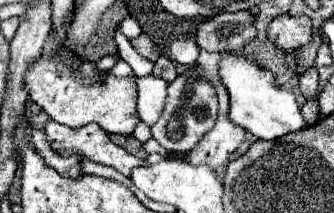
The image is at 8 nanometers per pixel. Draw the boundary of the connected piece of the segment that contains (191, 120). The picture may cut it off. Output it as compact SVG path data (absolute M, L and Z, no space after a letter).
M198 64L186 66L186 70L172 84L168 84L166 104L160 120L152 126L152 136L168 152L186 154L196 146L196 142L200 142L200 138L204 138L208 130L212 130L216 122L216 114L218 114L218 102L216 102L214 86L208 82L204 70Z

